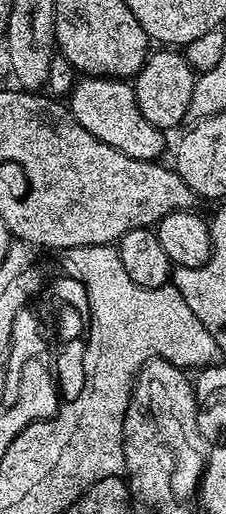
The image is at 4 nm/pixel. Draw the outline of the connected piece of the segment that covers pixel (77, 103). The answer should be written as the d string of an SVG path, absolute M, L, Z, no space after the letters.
M85 76L78 79L67 97L67 107L83 130L95 134L99 142L107 142L107 146L131 158L157 160L165 148L166 133L143 118L135 90L128 79L111 76Z

